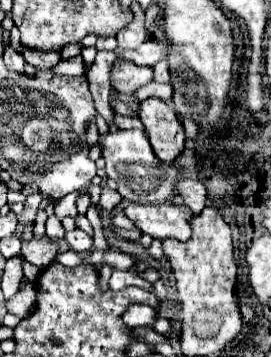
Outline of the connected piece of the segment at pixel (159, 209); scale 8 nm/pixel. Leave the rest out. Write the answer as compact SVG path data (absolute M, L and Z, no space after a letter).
M172 201L166 203L154 203L154 205L126 205L124 215L136 225L140 233L146 233L150 237L158 239L178 239L188 241L190 237L190 217L188 209L184 205L176 205Z

